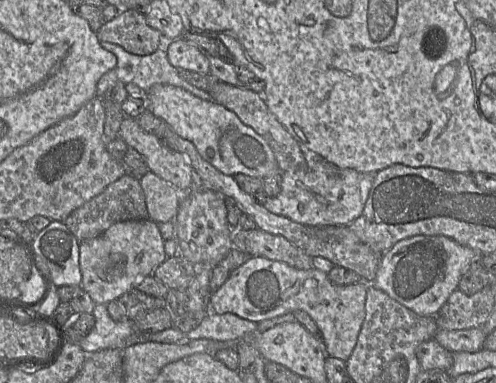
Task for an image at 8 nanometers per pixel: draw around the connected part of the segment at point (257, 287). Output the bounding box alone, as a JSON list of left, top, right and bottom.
[210,257,367,361]

